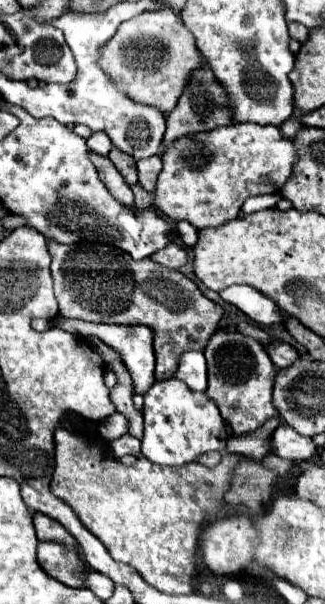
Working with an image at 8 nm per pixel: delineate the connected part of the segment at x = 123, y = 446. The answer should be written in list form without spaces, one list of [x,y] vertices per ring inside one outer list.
[[[123,435],[115,441],[111,441],[111,451],[113,451],[115,457],[123,457],[123,455],[129,455],[129,453],[139,455],[141,453],[141,441],[131,437],[131,435]]]

